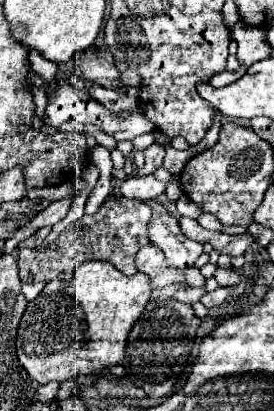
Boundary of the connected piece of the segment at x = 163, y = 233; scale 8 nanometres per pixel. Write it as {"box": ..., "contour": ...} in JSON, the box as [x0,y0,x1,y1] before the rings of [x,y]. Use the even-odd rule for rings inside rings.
{"box":[147,213,203,267],"contour":[[[169,213],[153,215],[147,235],[149,243],[165,253],[171,267],[189,267],[203,253],[203,243],[193,243],[187,239],[179,229],[179,221]]]}

